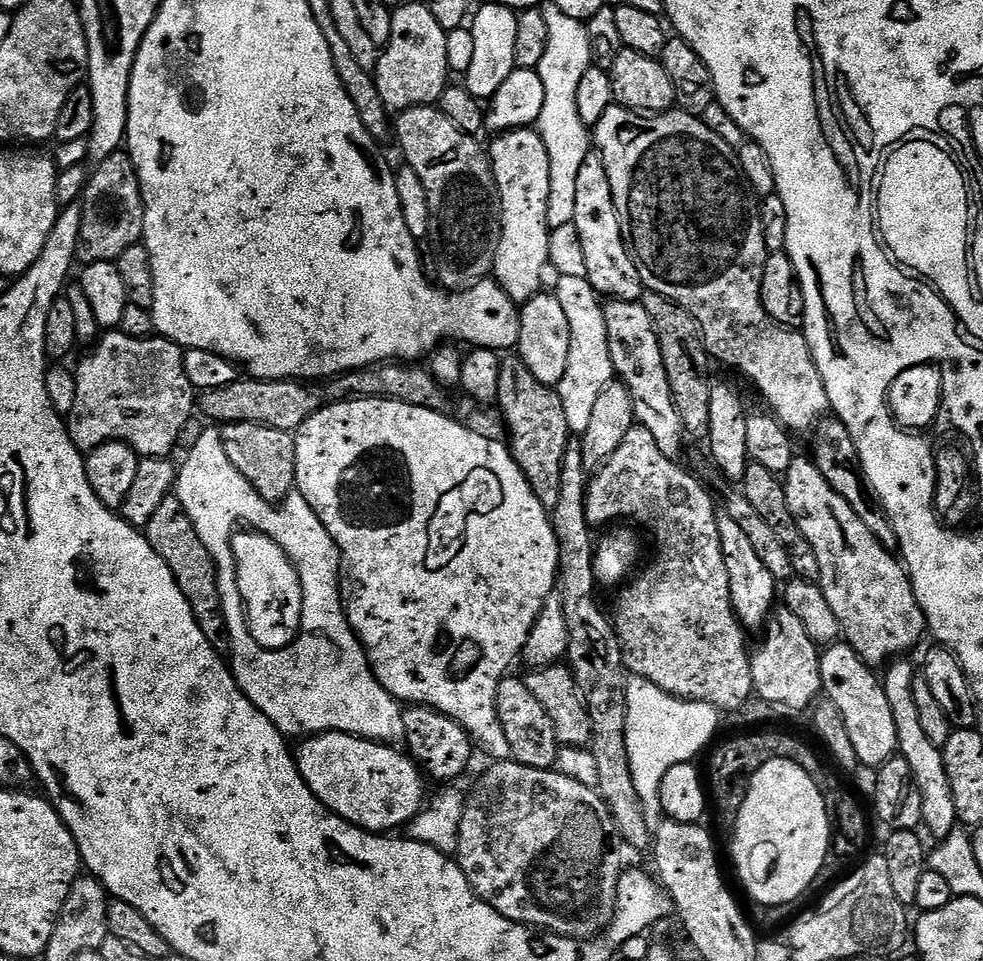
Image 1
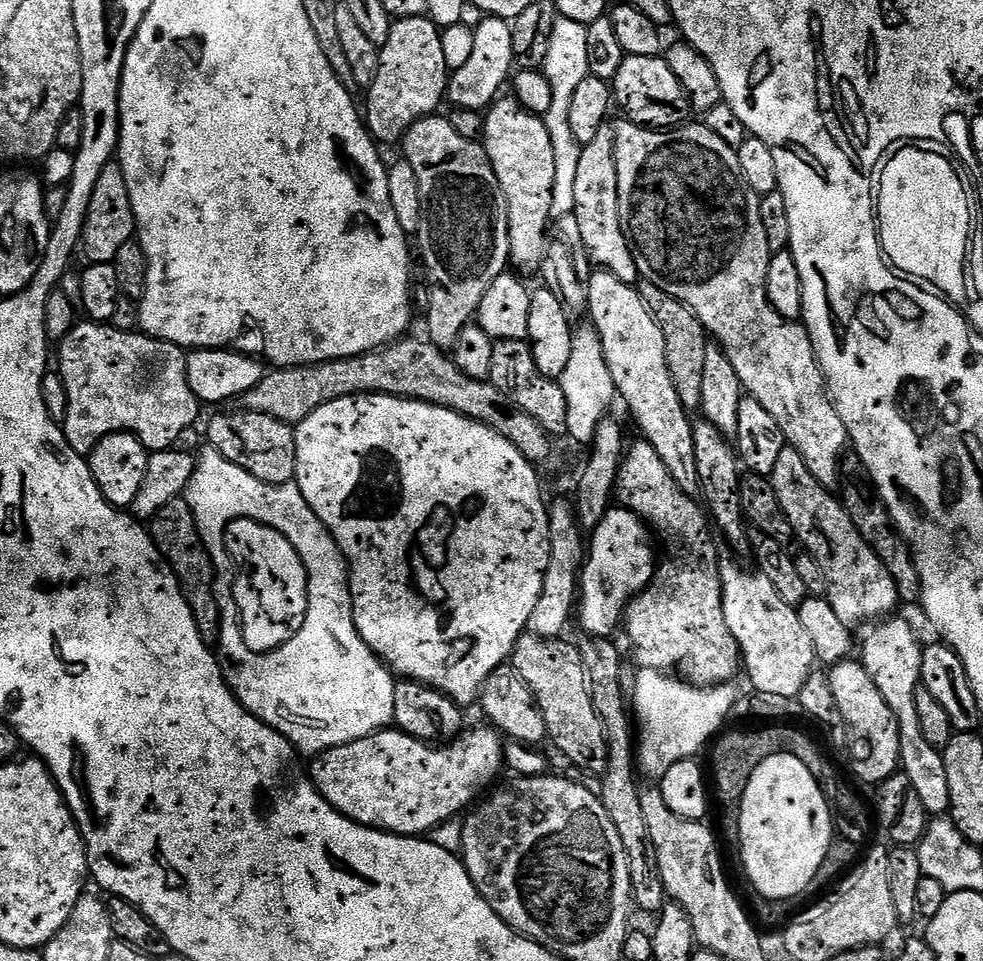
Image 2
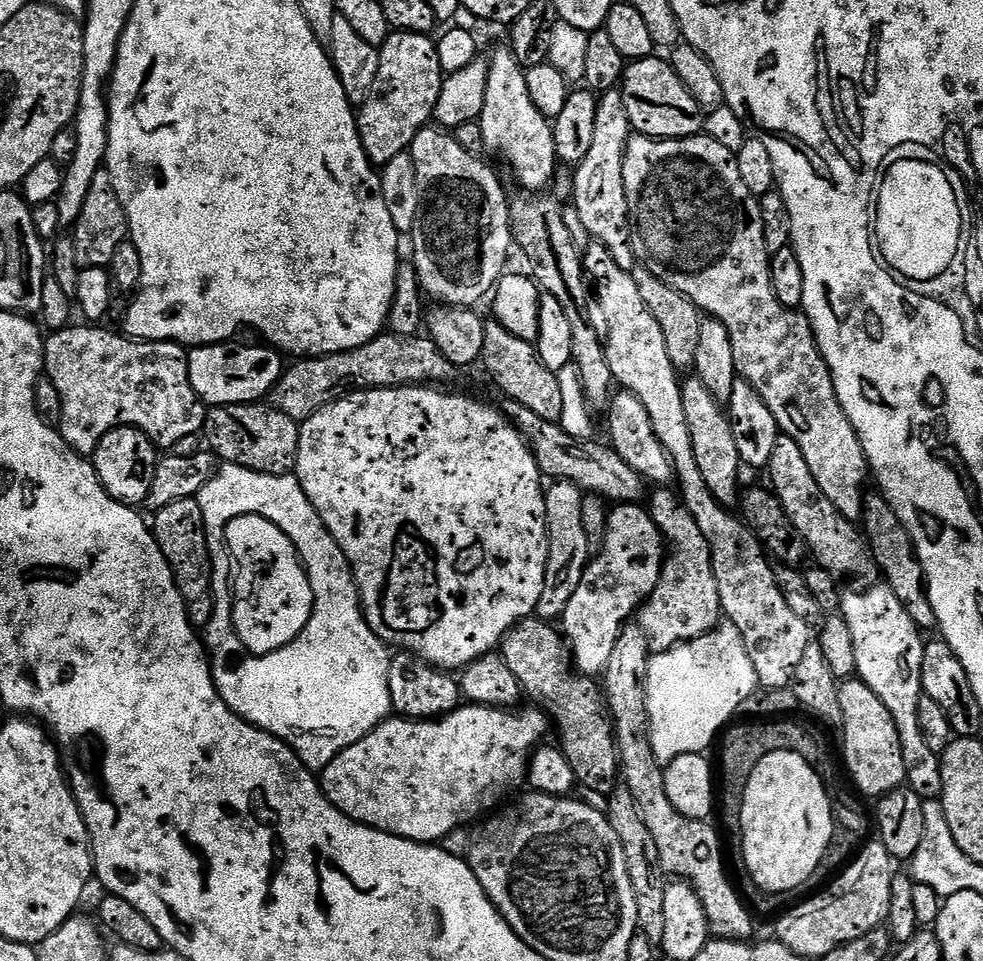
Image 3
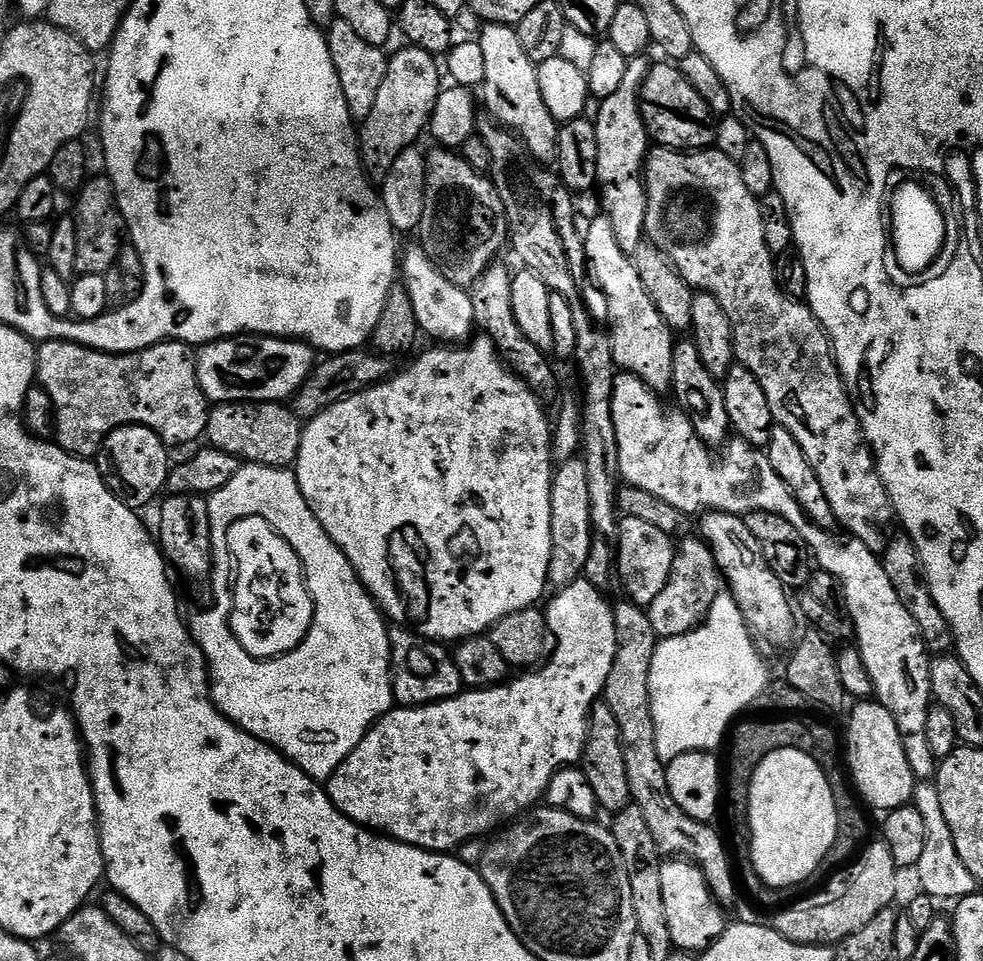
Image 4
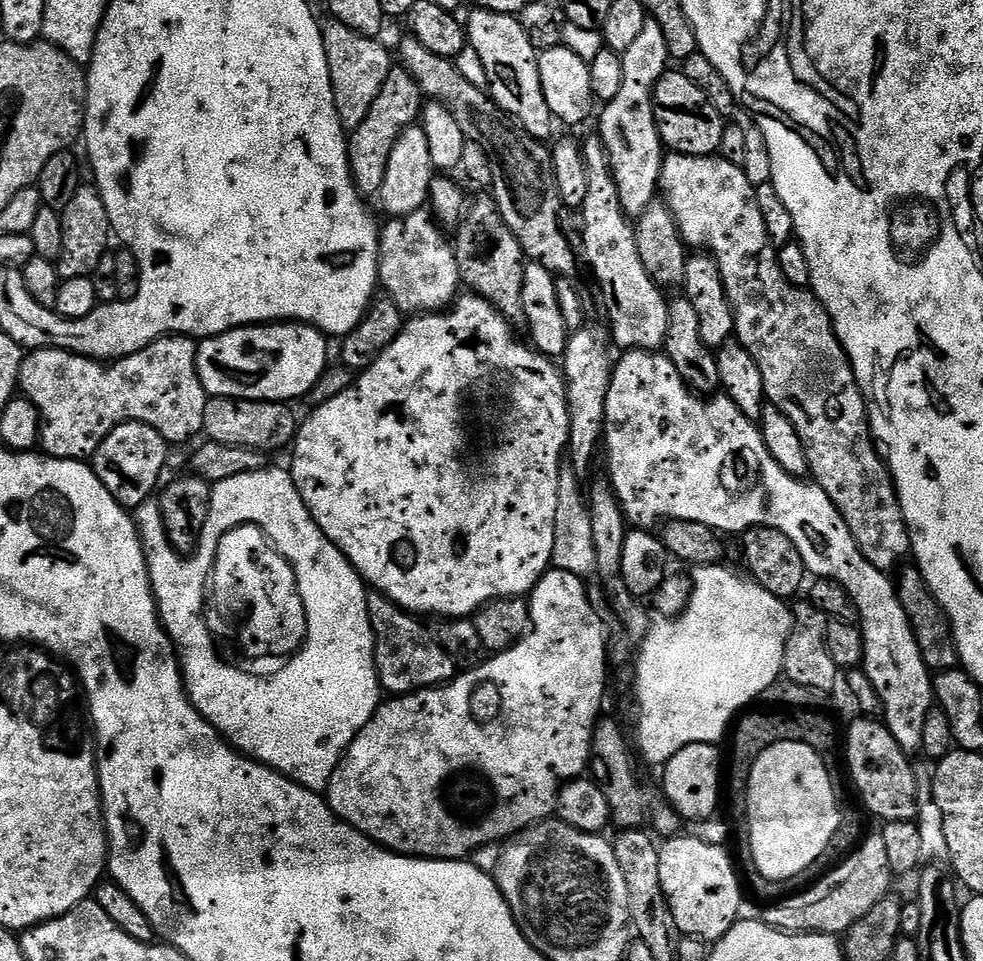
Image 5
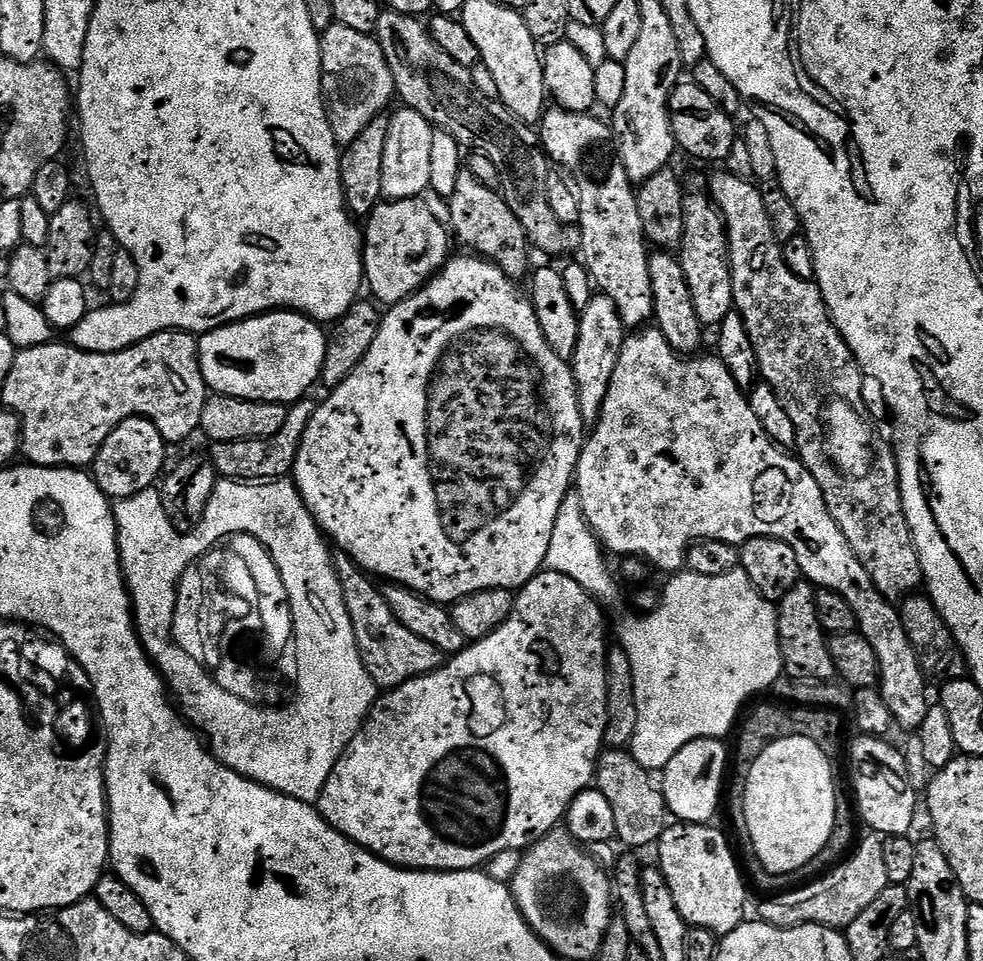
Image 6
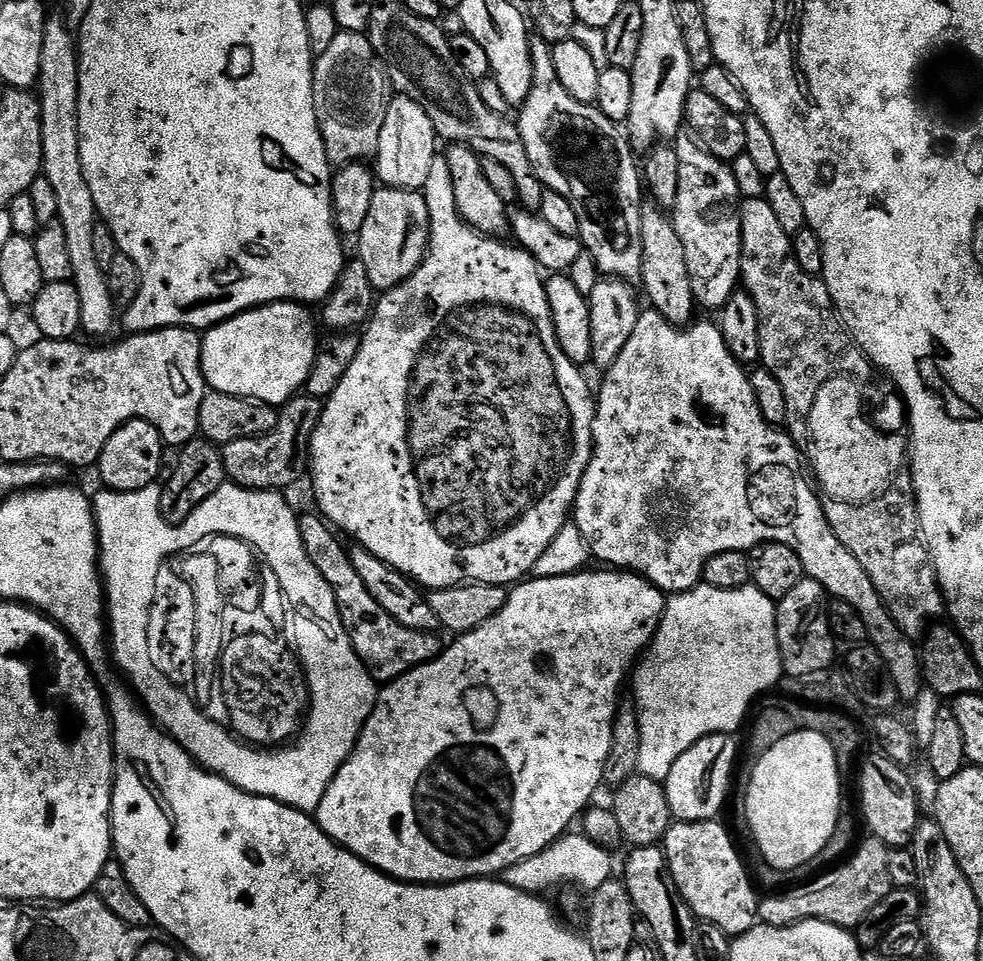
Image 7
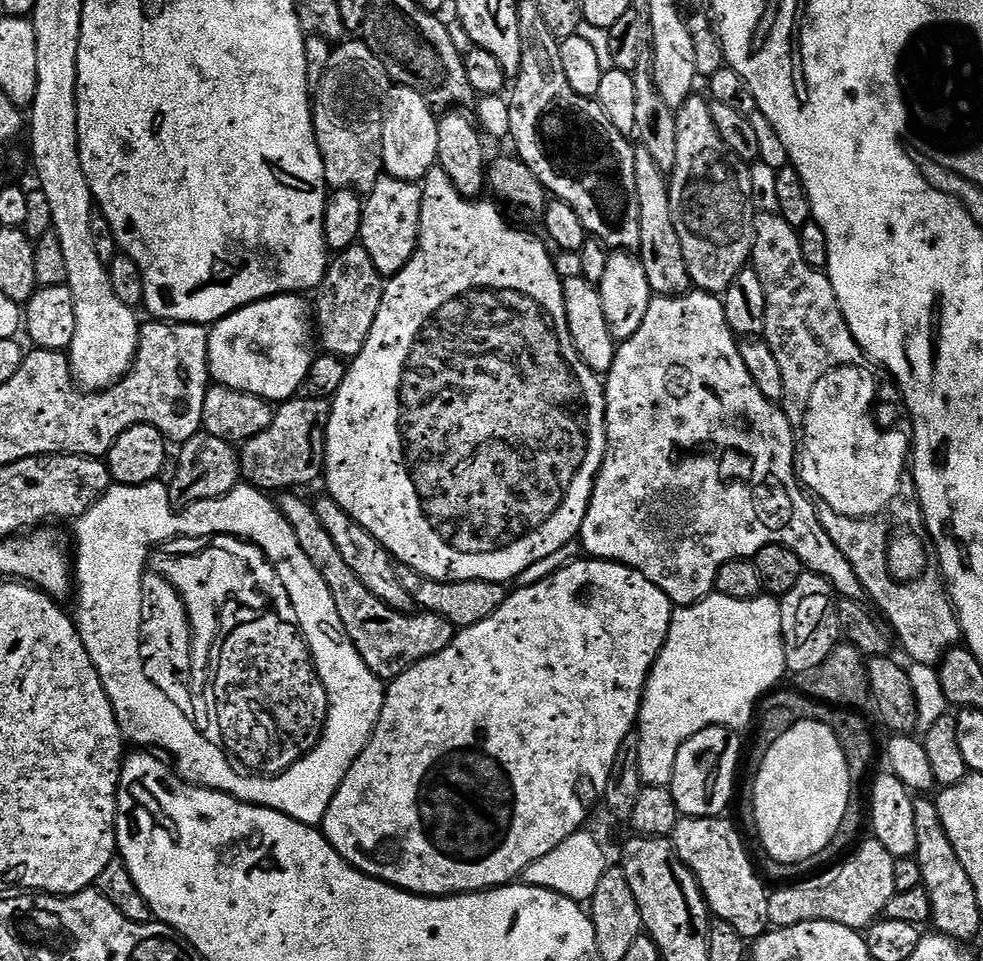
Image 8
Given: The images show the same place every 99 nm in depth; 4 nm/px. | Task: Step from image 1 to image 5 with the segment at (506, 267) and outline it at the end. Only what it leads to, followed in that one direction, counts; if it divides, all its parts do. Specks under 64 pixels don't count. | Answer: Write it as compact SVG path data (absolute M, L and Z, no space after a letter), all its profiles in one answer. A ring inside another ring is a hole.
M479 10L471 14L473 16L466 20L466 40L478 58L482 58L486 88L493 102L507 116L513 116L535 140L551 141L554 117L543 97L538 53L530 38L526 38L526 30L522 30L516 16Z

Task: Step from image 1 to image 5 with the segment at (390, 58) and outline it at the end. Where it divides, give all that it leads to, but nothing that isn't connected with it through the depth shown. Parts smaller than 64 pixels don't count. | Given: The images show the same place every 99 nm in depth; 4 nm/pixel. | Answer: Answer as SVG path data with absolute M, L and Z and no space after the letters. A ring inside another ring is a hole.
M393 67L392 73L382 86L382 94L374 98L374 106L370 106L370 114L366 114L366 122L362 126L351 129L348 136L348 161L352 171L352 181L365 198L379 197L382 182L386 182L386 166L390 158L390 150L398 142L398 138L407 128L413 127L421 119L426 107L426 97L420 91L418 82L403 67Z

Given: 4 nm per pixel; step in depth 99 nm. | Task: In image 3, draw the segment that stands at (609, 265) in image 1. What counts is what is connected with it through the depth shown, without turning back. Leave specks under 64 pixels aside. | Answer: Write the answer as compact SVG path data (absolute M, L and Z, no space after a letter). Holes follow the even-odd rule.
M623 91L603 93L596 105L594 142L590 146L590 154L586 154L581 164L575 165L571 195L591 239L607 248L610 258L614 258L614 262L618 262L618 266L622 266L622 270L627 272L631 272L638 264L638 252L632 245L634 237L632 224L628 220L626 182L623 178L626 146L633 135L632 123L626 114Z

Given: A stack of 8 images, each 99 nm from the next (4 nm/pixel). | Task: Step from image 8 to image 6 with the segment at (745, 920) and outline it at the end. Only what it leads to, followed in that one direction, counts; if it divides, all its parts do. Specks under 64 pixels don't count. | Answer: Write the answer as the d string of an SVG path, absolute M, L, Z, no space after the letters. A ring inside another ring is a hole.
M669 823L658 845L658 867L670 886L670 894L674 894L678 914L682 914L686 923L694 928L710 930L717 938L723 938L745 923L748 888L744 885L744 876L736 865L736 856L727 838L712 827L716 826L711 823Z

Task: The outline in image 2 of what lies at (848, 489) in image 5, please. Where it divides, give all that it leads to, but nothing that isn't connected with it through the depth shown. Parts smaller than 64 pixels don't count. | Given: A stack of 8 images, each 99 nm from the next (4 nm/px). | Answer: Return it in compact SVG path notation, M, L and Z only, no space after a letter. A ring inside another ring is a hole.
M631 122L623 123L618 126L615 125L614 128L616 169L618 170L618 214L620 215L622 230L626 234L628 244L632 247L634 253L637 273L643 279L656 284L662 290L666 290L666 294L678 298L678 302L685 304L700 319L709 337L720 345L724 357L728 359L730 366L734 366L734 374L738 374L741 389L758 402L762 402L762 406L766 406L768 413L774 417L774 422L778 422L778 426L782 426L785 441L791 448L798 450L798 454L802 454L802 462L806 462L806 468L810 470L810 474L814 474L814 478L824 488L829 490L839 489L842 484L840 461L844 459L846 449L850 444L848 431L834 406L832 396L828 392L828 383L824 381L824 372L816 361L816 351L812 345L808 329L804 327L803 323L782 318L778 314L778 310L774 310L774 306L770 306L770 298L766 294L766 270L770 270L770 258L773 252L766 242L766 229L762 227L761 197L755 196L746 186L746 182L742 178L742 166L738 166L736 149L726 146L726 142L722 142L722 138L718 138L718 134L714 134L714 130L707 128L703 122L696 122L696 124L688 122L679 128L667 130L643 128L640 124Z

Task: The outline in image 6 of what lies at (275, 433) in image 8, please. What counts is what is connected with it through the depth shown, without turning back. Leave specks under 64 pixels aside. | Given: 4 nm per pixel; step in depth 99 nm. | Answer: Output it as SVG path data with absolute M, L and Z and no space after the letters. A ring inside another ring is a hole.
M312 398L297 400L288 409L288 421L284 429L270 438L213 443L212 452L210 451L212 465L215 466L217 473L226 480L267 482L285 479L296 464L302 434L306 434L306 426L310 426L310 418L314 418L317 407L317 401L312 401Z

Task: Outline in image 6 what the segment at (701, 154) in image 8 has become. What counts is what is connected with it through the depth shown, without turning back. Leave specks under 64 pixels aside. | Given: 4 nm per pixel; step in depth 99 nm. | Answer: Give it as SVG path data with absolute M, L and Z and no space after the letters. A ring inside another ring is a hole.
M704 194L704 196L689 195L684 202L684 242L679 249L678 255L680 258L680 265L682 270L686 270L686 282L690 282L690 296L694 298L694 310L698 310L698 318L706 326L719 326L726 317L734 310L734 286L732 285L732 261L728 258L728 229L724 225L724 214L720 211L715 200L711 195Z

